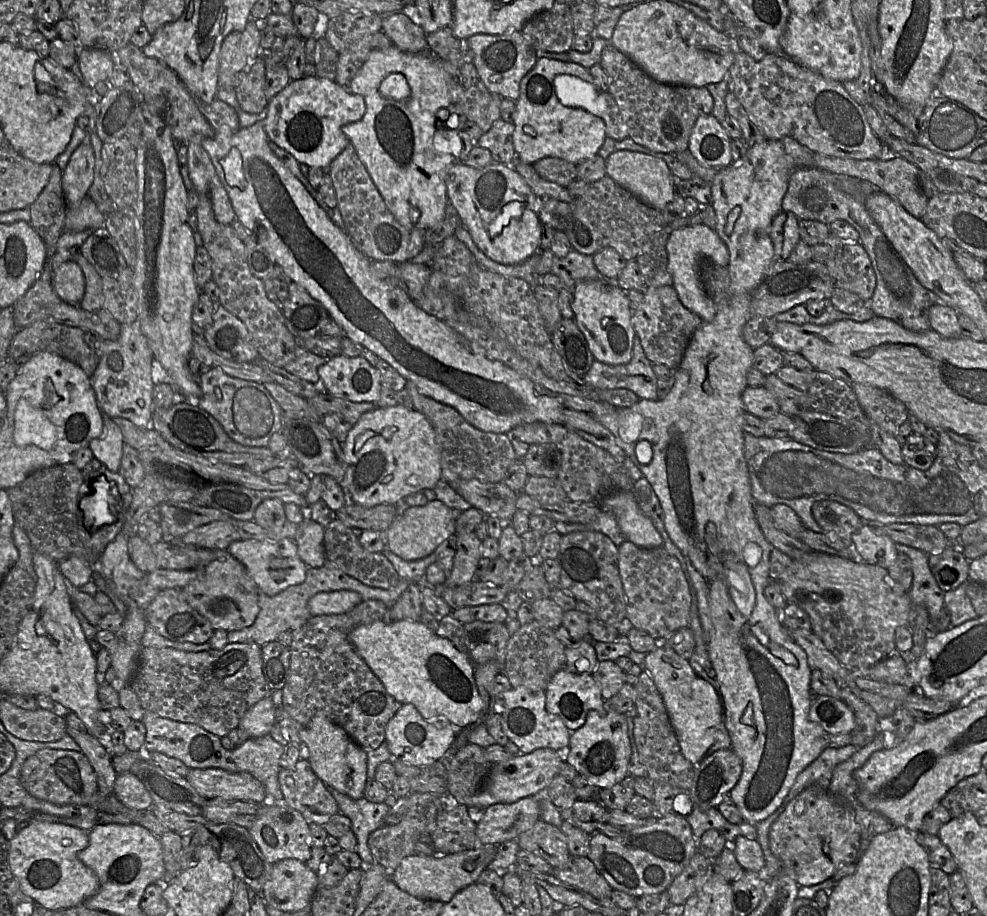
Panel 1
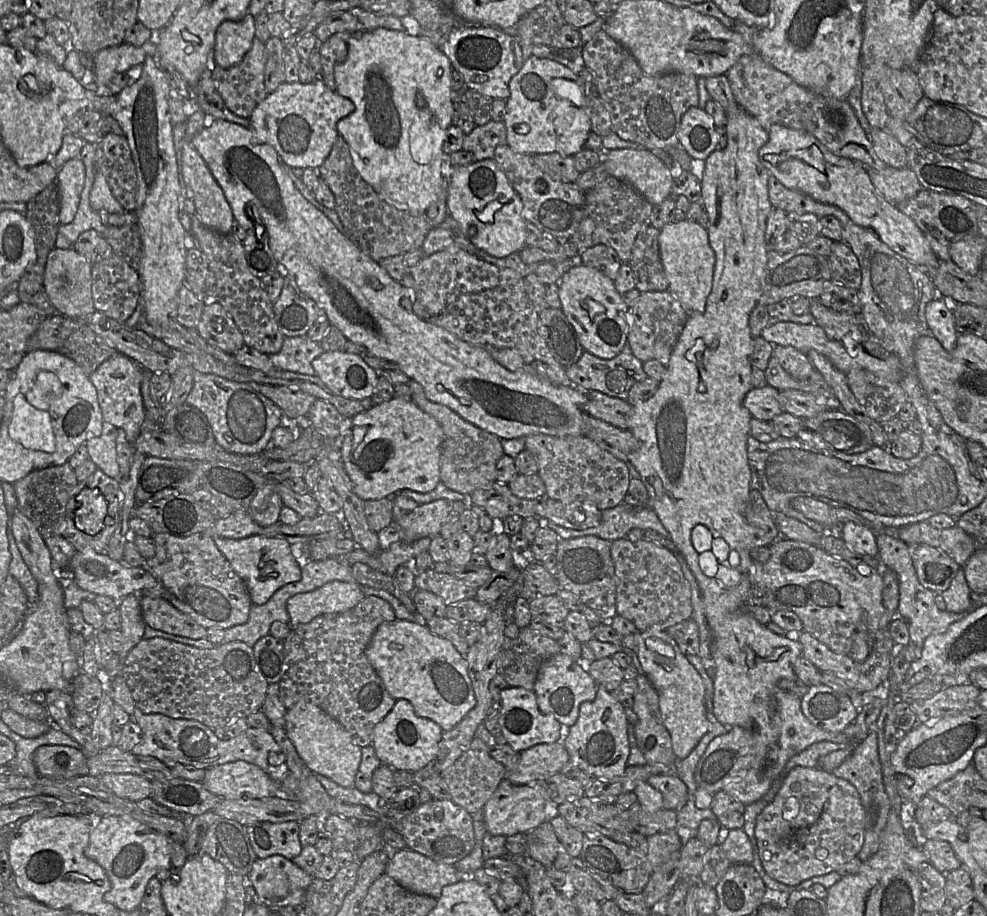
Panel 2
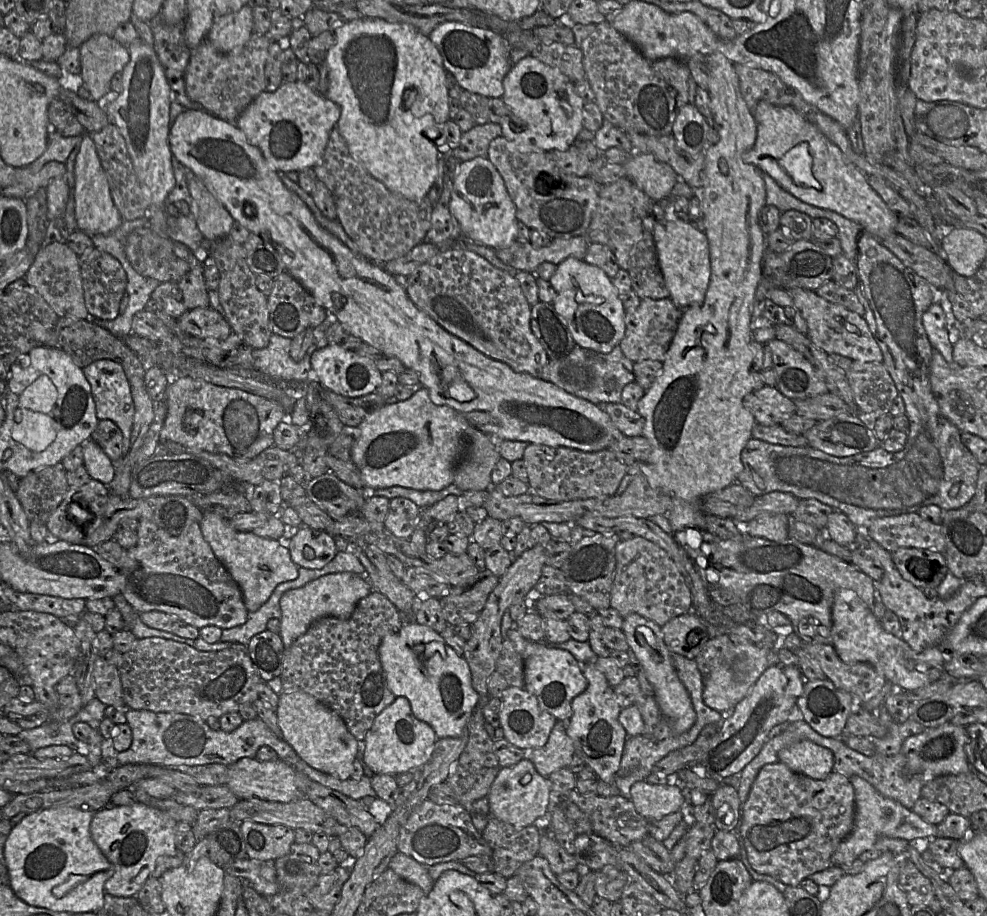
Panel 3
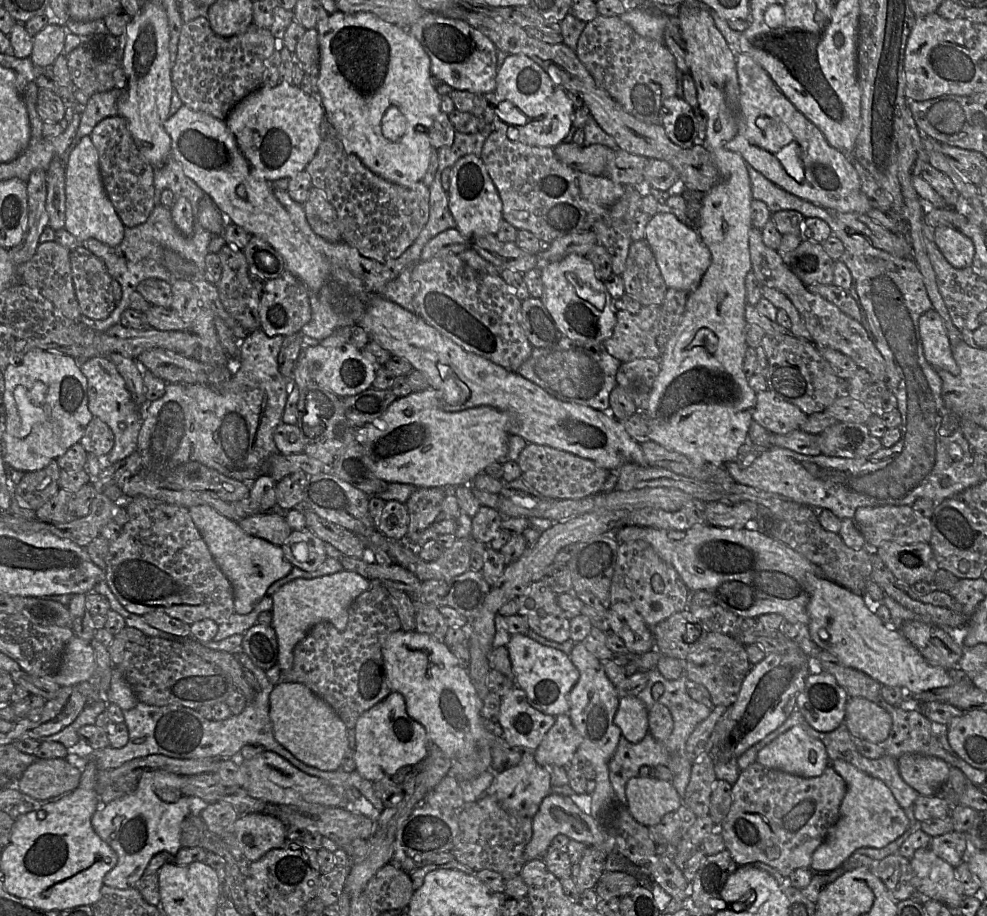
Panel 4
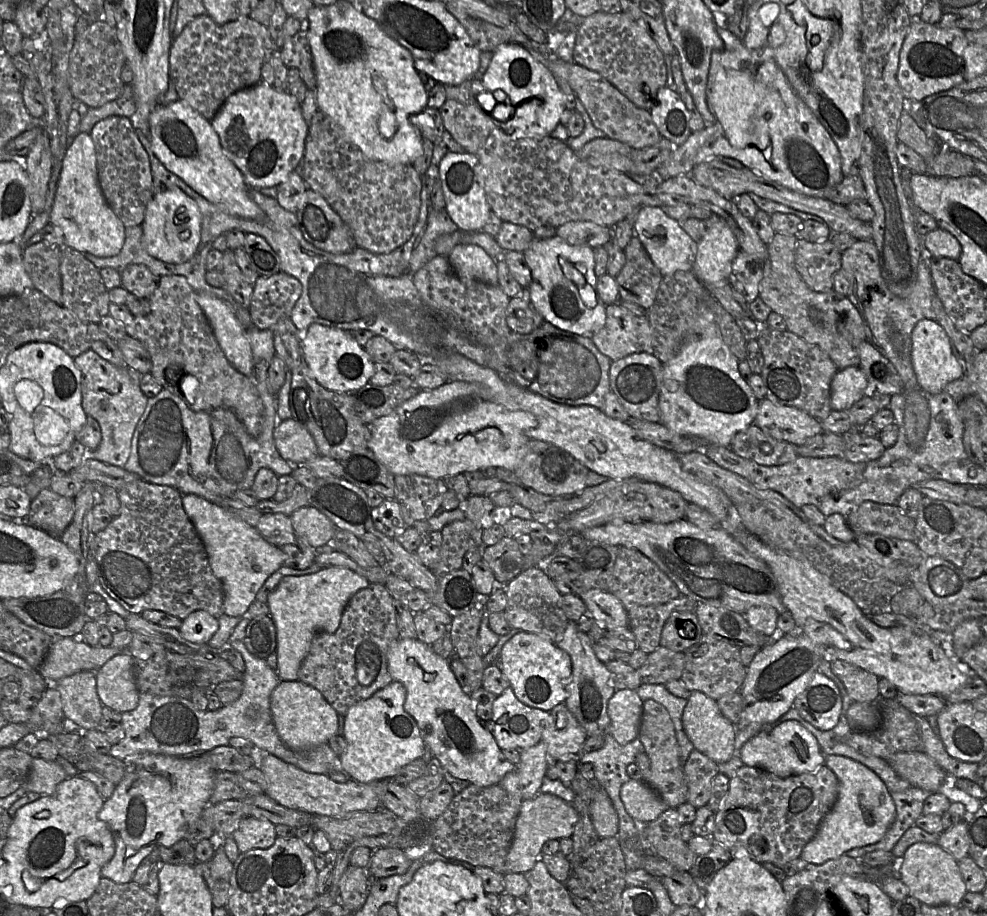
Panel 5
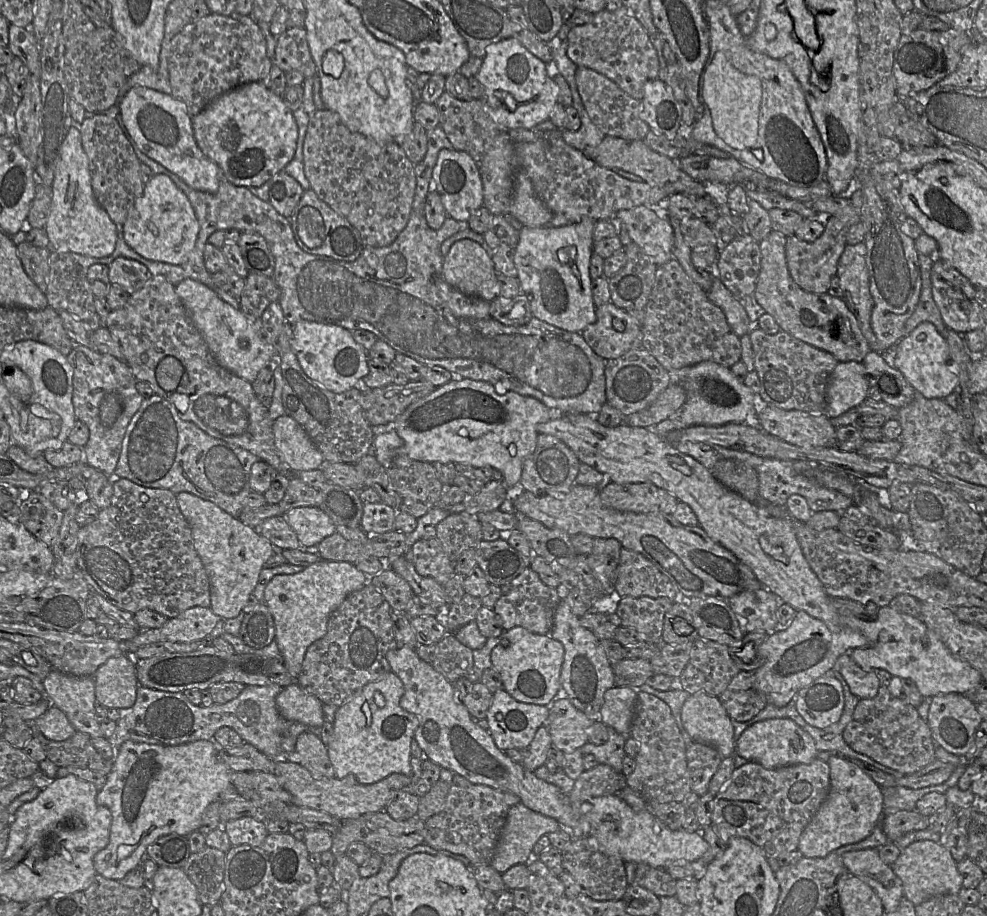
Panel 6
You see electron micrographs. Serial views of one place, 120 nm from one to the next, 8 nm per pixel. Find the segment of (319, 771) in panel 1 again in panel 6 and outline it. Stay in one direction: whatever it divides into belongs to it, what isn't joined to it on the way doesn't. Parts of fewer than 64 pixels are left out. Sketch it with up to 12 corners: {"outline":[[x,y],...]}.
{"outline":[[297,682],[276,697],[281,716],[321,727],[323,703]]}

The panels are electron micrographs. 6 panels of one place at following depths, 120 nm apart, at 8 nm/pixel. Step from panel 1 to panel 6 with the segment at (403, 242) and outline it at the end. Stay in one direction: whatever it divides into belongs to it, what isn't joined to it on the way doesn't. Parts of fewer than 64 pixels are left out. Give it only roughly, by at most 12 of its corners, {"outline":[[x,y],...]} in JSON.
{"outline":[[317,110],[305,135],[311,189],[389,246],[407,226],[415,165],[397,143]]}

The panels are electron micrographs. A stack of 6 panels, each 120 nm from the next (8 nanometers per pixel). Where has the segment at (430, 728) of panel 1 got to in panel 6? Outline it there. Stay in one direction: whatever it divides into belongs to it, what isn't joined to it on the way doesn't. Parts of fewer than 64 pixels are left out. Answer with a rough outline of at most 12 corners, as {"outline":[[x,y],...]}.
{"outline":[[390,671],[337,708],[337,778],[410,775],[418,718]]}

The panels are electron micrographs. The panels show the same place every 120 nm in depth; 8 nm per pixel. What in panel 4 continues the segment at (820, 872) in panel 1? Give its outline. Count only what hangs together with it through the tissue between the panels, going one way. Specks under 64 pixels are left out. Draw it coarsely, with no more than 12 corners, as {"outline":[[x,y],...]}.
{"outline":[[755,762],[717,830],[739,866],[810,868],[845,780]]}

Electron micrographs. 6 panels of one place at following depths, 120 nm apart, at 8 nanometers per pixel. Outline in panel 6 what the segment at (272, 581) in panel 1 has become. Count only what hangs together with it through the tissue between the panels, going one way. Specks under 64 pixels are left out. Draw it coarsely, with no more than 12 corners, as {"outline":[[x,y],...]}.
{"outline":[[188,492],[176,498],[209,578],[210,609],[237,617],[279,549]]}

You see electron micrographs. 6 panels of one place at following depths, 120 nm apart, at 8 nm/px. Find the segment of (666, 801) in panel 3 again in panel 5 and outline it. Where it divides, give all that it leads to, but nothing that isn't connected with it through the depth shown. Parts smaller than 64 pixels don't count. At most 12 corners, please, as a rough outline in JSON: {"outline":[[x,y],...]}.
{"outline":[[643,780],[620,790],[638,823],[654,821],[669,806]]}

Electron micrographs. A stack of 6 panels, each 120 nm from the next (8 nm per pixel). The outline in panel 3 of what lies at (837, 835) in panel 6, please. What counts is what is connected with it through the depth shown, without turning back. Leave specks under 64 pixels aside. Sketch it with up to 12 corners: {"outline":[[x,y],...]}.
{"outline":[[849,780],[854,824],[832,866],[857,859],[880,837],[938,837],[937,825],[883,796]]}

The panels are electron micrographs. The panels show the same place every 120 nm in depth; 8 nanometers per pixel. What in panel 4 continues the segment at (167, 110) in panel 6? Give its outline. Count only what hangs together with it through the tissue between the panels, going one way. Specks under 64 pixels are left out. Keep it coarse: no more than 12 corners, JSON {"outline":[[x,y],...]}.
{"outline":[[183,105],[171,157],[226,216],[267,241],[310,292],[329,261],[238,148]]}

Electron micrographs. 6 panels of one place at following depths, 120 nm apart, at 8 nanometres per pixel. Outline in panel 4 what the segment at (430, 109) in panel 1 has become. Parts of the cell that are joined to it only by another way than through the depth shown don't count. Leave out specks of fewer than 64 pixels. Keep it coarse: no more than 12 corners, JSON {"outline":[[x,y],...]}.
{"outline":[[337,10],[318,92],[346,150],[421,182],[441,95],[407,30]]}

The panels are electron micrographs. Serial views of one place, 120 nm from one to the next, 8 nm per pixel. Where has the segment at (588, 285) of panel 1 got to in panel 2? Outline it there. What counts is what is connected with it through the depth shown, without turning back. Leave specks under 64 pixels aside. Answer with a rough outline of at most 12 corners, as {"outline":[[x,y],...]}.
{"outline":[[578,264],[557,284],[584,350],[616,357],[629,307],[614,281]]}

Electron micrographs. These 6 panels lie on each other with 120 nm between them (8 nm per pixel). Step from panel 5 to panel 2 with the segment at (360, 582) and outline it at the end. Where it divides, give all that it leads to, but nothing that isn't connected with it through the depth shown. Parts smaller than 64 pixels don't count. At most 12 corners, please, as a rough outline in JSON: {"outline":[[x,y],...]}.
{"outline":[[333,580],[290,597],[290,627],[345,612],[366,595]]}

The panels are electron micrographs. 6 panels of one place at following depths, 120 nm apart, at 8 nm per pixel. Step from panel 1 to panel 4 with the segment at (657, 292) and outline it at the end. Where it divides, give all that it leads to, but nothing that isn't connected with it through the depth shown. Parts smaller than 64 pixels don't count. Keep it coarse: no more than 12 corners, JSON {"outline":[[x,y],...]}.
{"outline":[[659,306],[617,310],[602,345],[621,362],[659,359]]}

